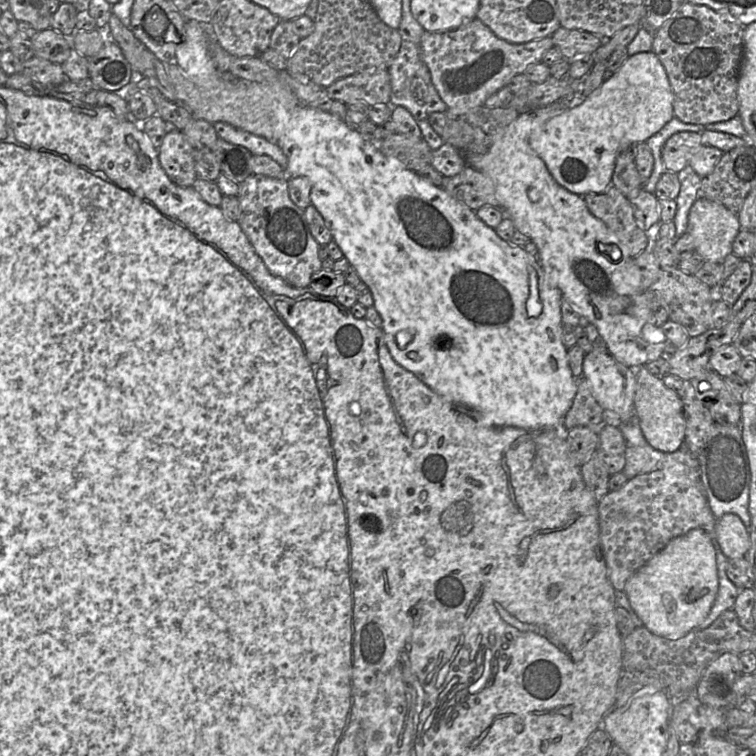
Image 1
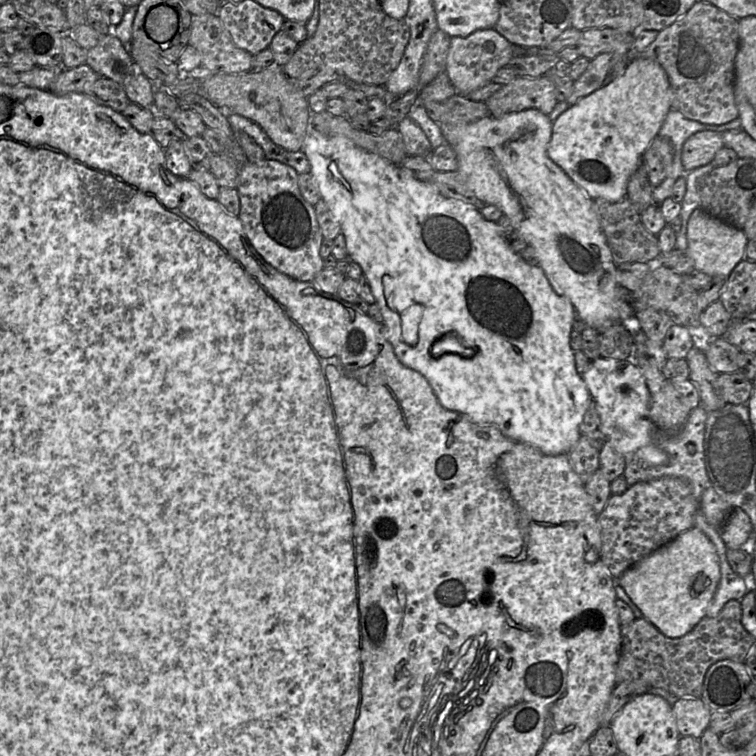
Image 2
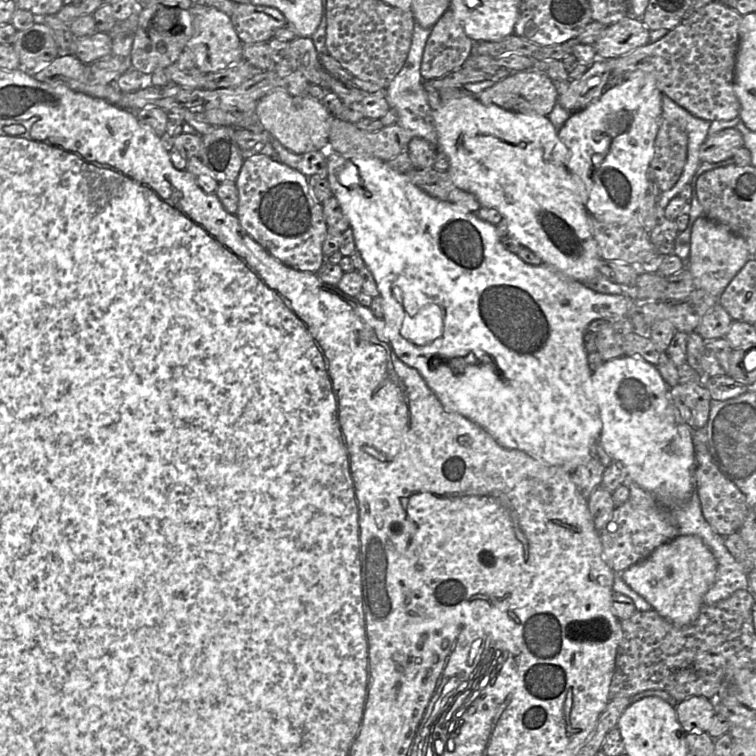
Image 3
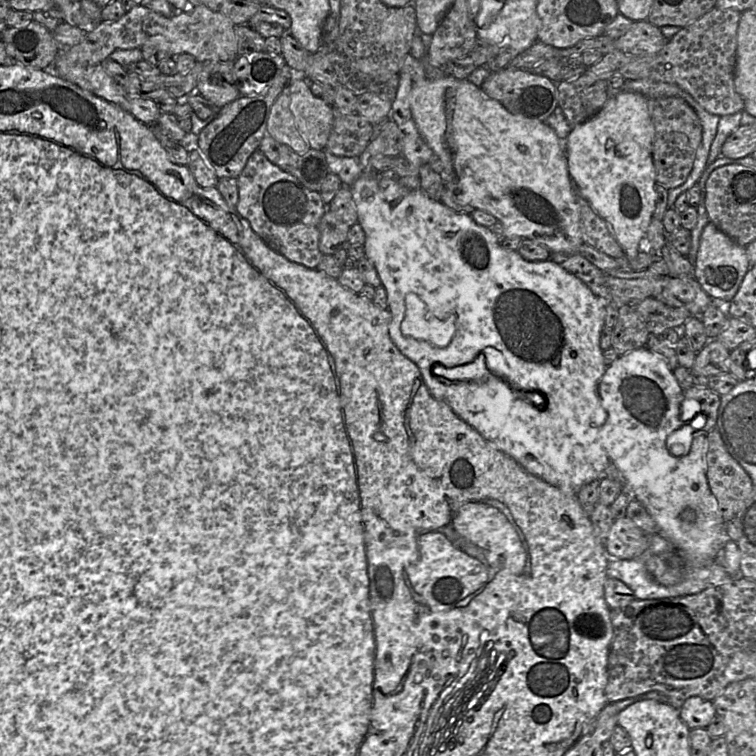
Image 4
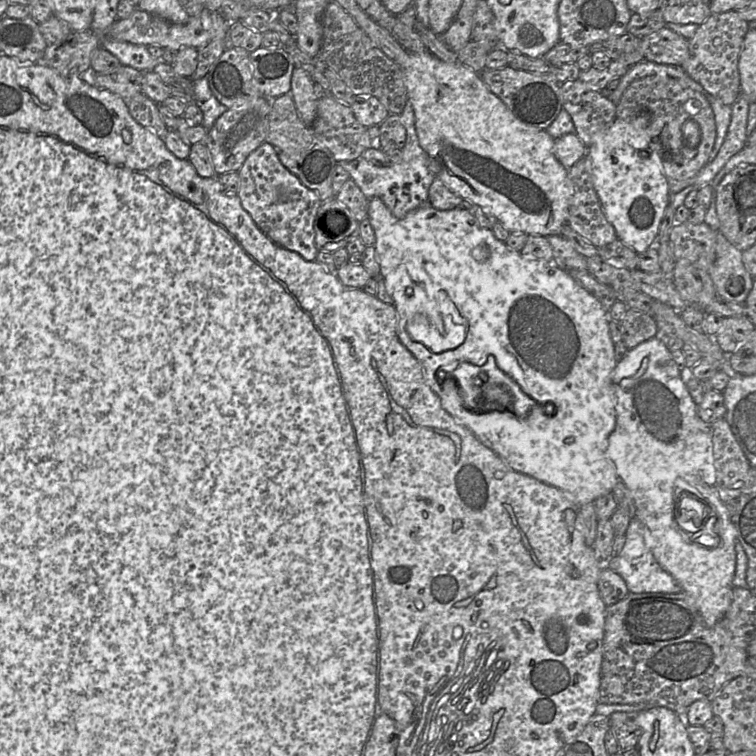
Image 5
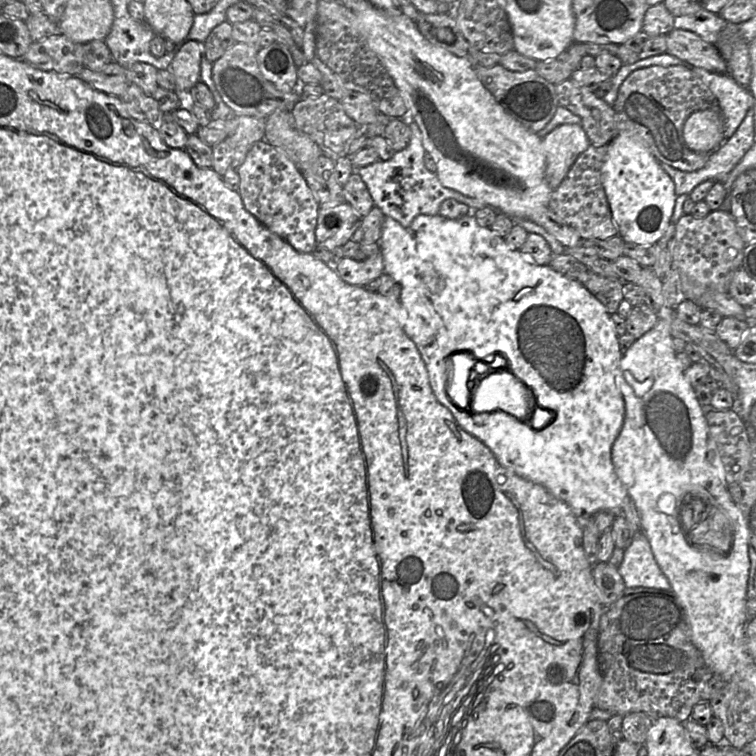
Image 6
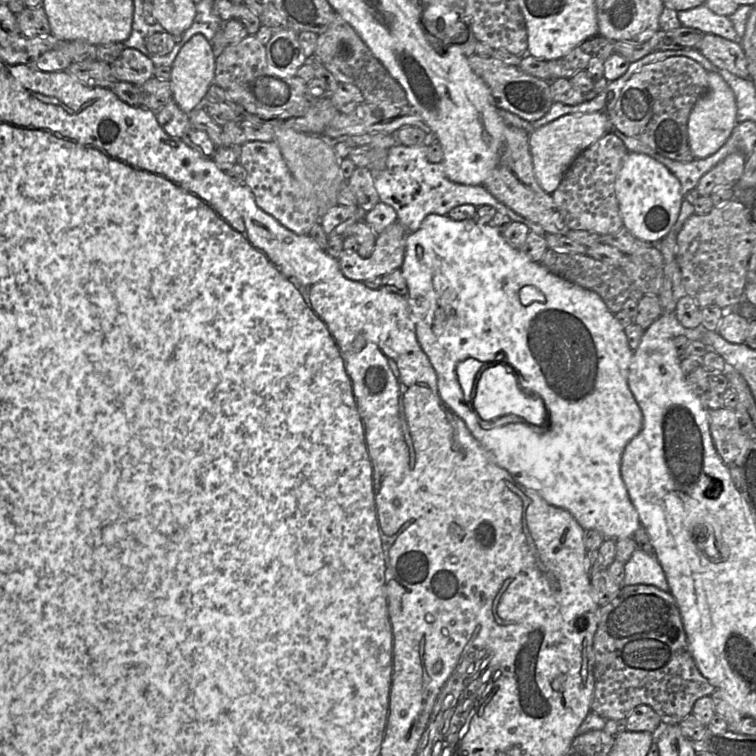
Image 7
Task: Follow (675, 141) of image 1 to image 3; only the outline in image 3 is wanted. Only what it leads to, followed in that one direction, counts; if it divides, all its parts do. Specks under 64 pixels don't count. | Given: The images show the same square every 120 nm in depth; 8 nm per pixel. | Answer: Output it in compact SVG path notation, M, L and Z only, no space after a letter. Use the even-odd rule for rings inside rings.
M727 128L708 136L700 147L701 162L716 163L731 158L735 152L744 147L741 133L734 128Z

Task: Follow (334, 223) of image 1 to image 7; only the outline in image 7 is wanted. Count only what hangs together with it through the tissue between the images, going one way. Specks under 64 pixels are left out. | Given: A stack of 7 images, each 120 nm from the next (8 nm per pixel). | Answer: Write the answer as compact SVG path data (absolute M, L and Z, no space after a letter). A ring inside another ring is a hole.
M429 214L426 216L420 228L407 236L401 272L407 283L407 302L415 321L418 342L434 369L438 392L446 406L465 423L494 461L513 479L549 503L569 512L583 529L596 529L606 538L613 540L632 538L640 525L640 519L622 477L621 458L628 443L641 431L643 416L628 386L628 375L634 352L627 343L624 328L615 319L614 314L610 312L602 298L592 290L553 274L541 264L531 262L520 253L519 249L511 247L495 228L490 224L481 223L476 218L455 221L448 215ZM499 355L504 356L504 361L499 363L506 363L513 369L520 385L544 402L546 416L551 421L551 429L548 432L538 434L523 424L525 419L510 416L501 417L494 421L484 421L473 410L469 394L466 394L459 384L457 365L466 358L474 358L484 364L492 364L497 362Z

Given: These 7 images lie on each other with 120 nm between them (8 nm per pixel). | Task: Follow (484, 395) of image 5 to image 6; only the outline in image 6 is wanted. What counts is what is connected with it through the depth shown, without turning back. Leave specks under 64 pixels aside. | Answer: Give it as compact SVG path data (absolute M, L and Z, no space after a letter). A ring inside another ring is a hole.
M456 355L450 366L449 394L461 408L468 409L473 400L475 386L490 375L483 370L485 364L470 355Z

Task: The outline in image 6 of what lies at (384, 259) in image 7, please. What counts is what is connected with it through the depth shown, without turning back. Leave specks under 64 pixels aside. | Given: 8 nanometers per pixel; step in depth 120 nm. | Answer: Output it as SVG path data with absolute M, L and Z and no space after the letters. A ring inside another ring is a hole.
M381 249L378 253L366 257L364 261L344 257L333 267L344 282L355 286L365 286L384 273Z

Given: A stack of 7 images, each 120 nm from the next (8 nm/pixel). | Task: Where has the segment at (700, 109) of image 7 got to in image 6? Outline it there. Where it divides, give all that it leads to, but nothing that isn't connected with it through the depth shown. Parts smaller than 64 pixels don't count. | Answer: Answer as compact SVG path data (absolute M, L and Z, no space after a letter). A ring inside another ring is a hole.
M717 108L693 112L683 126L687 147L696 153L712 153L724 142L724 125Z

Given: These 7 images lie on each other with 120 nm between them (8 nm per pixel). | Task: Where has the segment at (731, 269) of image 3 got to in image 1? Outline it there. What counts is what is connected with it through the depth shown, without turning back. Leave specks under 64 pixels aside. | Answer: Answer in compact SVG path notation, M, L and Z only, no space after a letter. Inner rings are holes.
M699 197L689 211L687 231L693 237L695 252L704 261L722 263L728 255L733 254L732 244L740 230L736 214L706 197Z

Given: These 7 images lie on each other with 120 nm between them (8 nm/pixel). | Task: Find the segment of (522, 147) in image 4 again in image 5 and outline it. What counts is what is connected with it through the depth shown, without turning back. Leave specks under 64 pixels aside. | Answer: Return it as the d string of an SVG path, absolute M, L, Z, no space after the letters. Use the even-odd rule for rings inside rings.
M429 52L410 53L408 55L407 66L402 69L402 73L407 91L407 100L411 103L414 111L415 128L420 146L429 157L437 160L440 165L440 172L436 177L439 177L452 192L461 197L464 203L470 203L473 207L480 207L495 216L509 232L523 232L528 235L534 234L541 236L560 235L562 227L568 224L571 184L568 178L568 169L559 162L554 154L555 140L549 136L546 130L532 127L519 120L506 105L489 90L477 72L461 63L444 62Z

